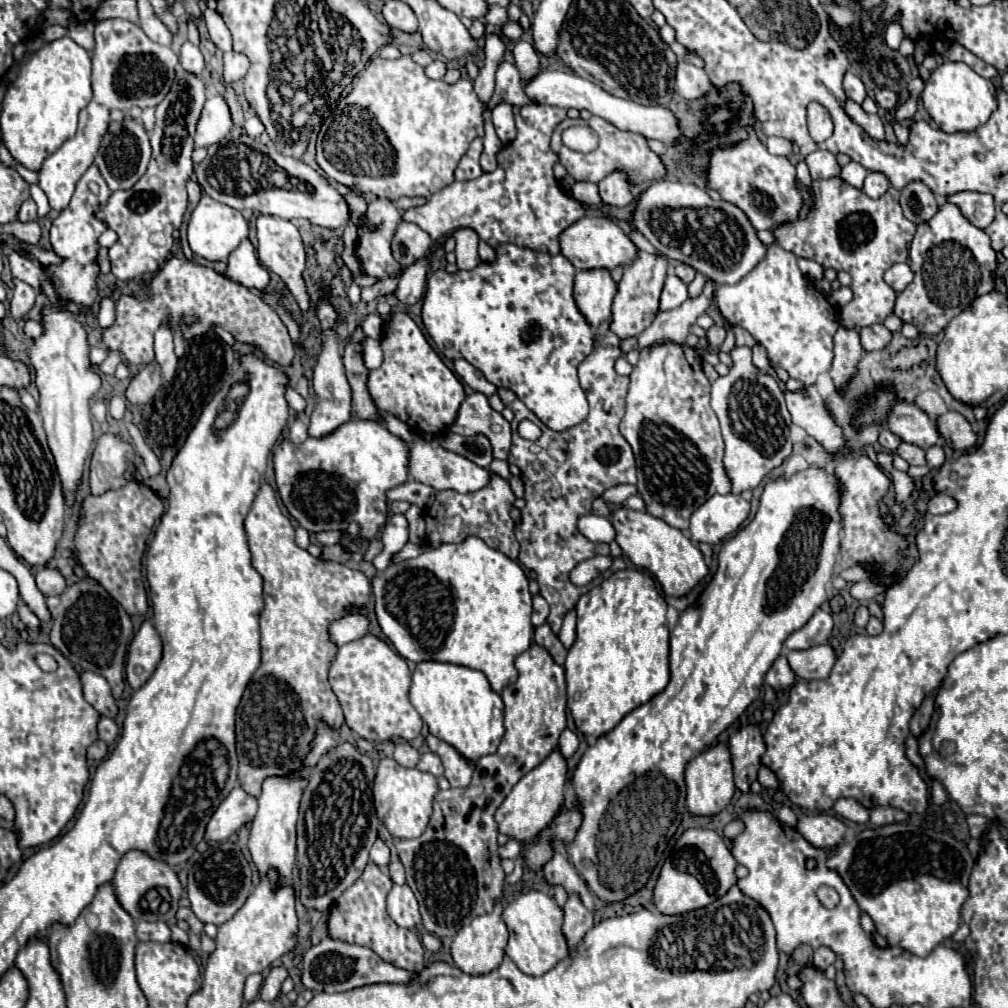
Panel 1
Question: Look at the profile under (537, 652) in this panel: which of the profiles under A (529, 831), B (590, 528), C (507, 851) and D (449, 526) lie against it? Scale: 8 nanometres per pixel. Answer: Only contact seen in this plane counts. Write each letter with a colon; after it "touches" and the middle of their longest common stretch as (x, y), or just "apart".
A: touches (512, 788)
B: apart
C: touches (498, 853)
D: apart

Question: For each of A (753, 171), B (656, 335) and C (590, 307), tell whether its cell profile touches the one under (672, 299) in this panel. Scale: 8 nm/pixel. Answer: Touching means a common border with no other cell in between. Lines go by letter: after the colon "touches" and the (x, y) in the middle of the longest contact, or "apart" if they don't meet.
A: apart
B: touches (676, 306)
C: apart

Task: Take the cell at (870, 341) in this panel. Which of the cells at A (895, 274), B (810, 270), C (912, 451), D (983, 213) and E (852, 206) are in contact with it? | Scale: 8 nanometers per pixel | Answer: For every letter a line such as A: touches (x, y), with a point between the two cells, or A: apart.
A: apart
B: apart
C: apart
D: apart
E: touches (871, 324)

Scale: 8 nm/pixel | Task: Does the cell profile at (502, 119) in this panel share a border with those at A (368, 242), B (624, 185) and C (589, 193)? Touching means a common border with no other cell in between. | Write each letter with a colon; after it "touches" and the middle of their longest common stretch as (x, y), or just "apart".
A: apart
B: apart
C: apart

